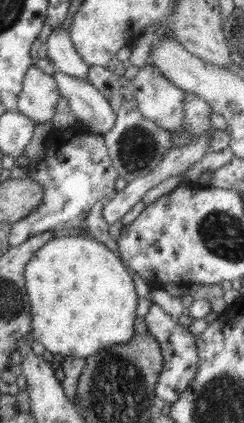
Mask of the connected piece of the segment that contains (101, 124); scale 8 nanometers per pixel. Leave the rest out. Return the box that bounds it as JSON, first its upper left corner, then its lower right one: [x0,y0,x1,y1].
[54,73,116,135]

